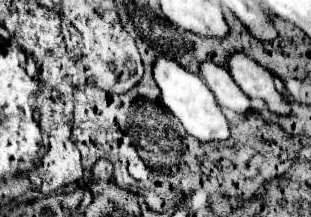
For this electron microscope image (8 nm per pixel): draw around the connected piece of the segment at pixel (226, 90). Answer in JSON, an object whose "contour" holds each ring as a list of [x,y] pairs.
{"contour":[[[210,59],[202,61],[200,75],[220,105],[232,109],[234,113],[246,113],[252,109],[250,97],[240,91],[240,87],[232,81],[232,77],[224,69],[224,65],[218,65]]]}

